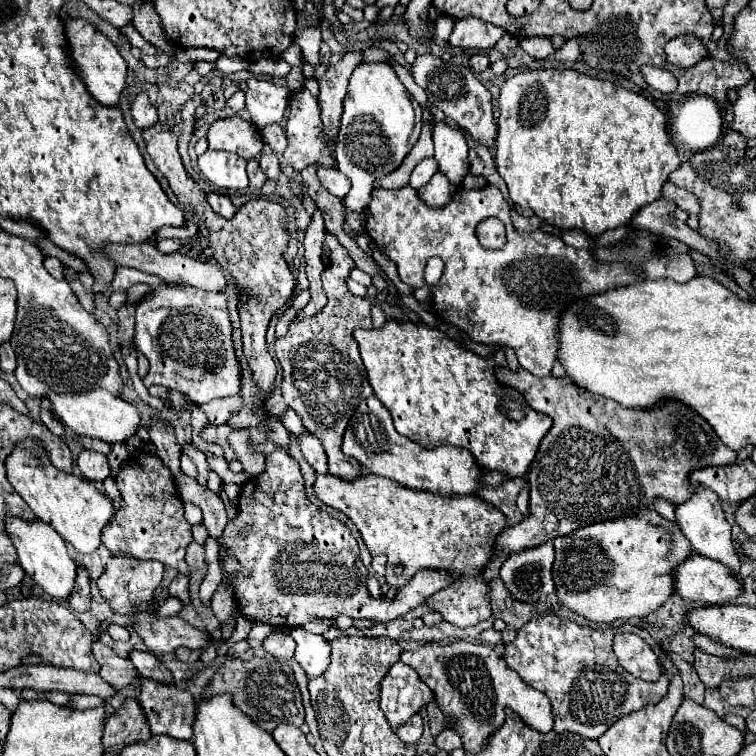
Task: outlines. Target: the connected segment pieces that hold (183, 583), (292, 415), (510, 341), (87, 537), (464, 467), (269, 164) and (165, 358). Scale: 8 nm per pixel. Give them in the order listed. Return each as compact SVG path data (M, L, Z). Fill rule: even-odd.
M175 579L169 585L169 595L177 597L183 605L189 605L189 581L187 579Z
M287 409L285 413L283 413L283 425L295 435L301 435L303 431L305 431L305 427L303 427L303 423L301 423L301 419L299 419L299 415L293 411L293 409Z
M405 185L399 191L375 189L371 193L371 203L367 207L365 221L367 221L365 229L371 235L371 239L397 265L399 279L413 289L427 285L423 277L425 263L429 257L439 255L445 263L445 269L439 283L431 287L431 301L433 301L435 315L445 319L445 323L455 325L459 331L467 333L469 339L475 343L483 343L483 345L493 343L493 345L511 347L519 359L519 365L537 377L551 375L551 369L559 351L559 329L561 329L559 319L563 317L561 313L567 309L567 305L571 305L571 301L579 301L609 289L627 287L643 281L641 273L631 271L625 263L599 263L589 251L573 249L565 245L561 237L555 237L543 231L535 231L535 233L515 231L507 213L507 201L503 199L501 191L495 185L485 185L483 189L477 189L477 191L457 189L451 203L441 209L427 207L411 185ZM489 217L497 217L505 223L507 245L503 249L497 249L497 251L483 249L475 237L475 225Z
M33 437L21 439L7 457L5 467L13 489L23 497L23 501L39 519L47 521L63 537L63 541L71 543L79 553L93 553L101 545L101 531L115 513L111 499L99 493L91 481L51 465L43 441Z
M375 395L361 401L355 415L351 417L351 423L347 425L343 437L343 453L357 459L361 467L365 467L369 473L389 477L391 481L401 483L403 487L413 491L429 491L441 497L449 497L449 495L477 495L479 489L483 487L481 481L483 469L479 467L471 451L451 445L423 449L419 443L413 443L411 439L397 433L397 429L393 427L391 413Z
M271 153L271 155L263 155L261 161L259 161L259 165L261 165L263 173L267 175L267 179L277 181L277 179L281 177L281 165L279 165L277 155L273 155L273 153Z
M167 283L157 289L151 289L145 295L145 299L137 303L133 345L151 363L147 377L143 379L145 387L163 385L167 389L177 389L197 405L209 403L211 399L217 397L231 397L239 393L239 365L233 353L231 323L229 323L227 301L223 293L203 291L199 287L177 285L177 283Z

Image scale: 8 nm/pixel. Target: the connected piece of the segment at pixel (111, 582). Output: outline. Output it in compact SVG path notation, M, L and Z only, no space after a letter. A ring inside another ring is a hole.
M111 555L107 561L107 567L103 571L103 575L97 579L97 587L101 591L101 595L105 597L105 601L111 605L111 609L115 613L121 615L129 615L135 607L151 607L153 603L153 593L159 587L163 577L163 565L161 563L149 563L149 561L139 561L131 555Z

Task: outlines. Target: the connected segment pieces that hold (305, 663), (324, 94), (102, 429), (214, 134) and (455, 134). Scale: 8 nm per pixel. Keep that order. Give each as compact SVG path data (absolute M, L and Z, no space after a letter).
M293 627L291 635L293 635L295 643L297 643L295 661L303 667L303 671L309 677L323 675L325 669L331 663L331 659L329 659L329 653L331 653L329 643L321 635L307 633L301 627Z
M353 51L341 57L341 61L327 69L323 79L319 81L321 87L321 119L323 119L323 135L333 143L339 131L339 119L343 111L343 97L347 93L347 83L353 69L361 63L361 53Z
M91 389L91 391L83 391L83 393L47 393L45 399L49 399L53 415L67 425L69 429L73 429L79 435L87 435L87 437L97 437L103 439L107 443L115 443L115 441L125 441L129 435L135 435L137 427L141 425L139 421L139 411L125 403L121 397L103 391L103 389Z
M239 115L217 119L207 133L209 149L237 153L243 159L259 159L265 147L261 131Z
M439 121L433 127L433 141L435 141L435 159L439 163L439 171L443 171L453 185L461 185L463 177L469 173L465 135L449 127L447 123Z

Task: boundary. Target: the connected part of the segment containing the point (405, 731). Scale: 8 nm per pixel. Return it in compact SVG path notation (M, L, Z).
M417 713L407 723L403 723L403 727L399 727L397 735L405 743L417 743L421 739L421 735L423 735L423 719L421 719L421 715Z

